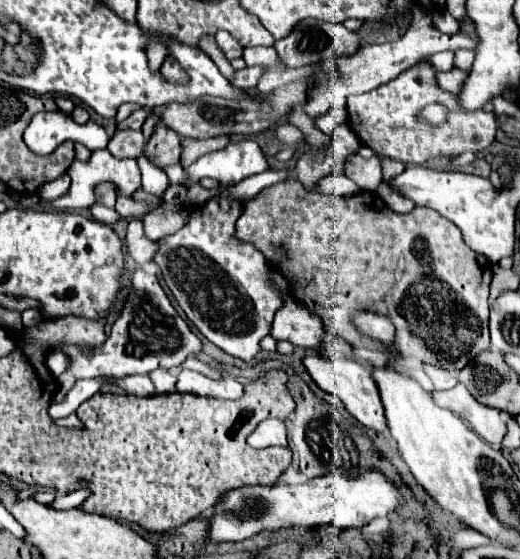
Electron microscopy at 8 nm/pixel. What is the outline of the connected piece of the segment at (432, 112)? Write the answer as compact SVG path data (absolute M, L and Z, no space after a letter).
M429 104L421 110L421 118L431 122L433 126L443 124L447 120L447 116L449 116L449 108L445 108L443 104Z

